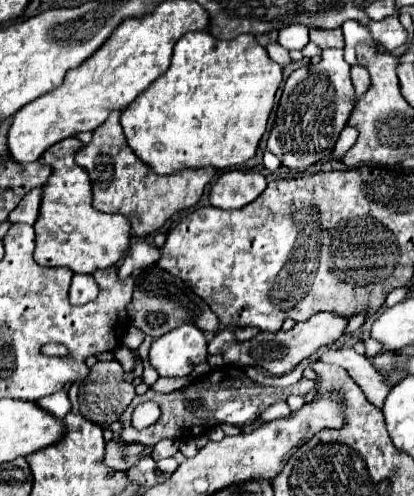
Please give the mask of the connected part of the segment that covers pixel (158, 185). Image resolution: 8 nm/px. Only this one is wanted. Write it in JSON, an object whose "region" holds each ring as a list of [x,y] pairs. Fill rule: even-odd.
{"region":[[[112,112],[102,126],[92,134],[92,142],[76,154],[76,164],[82,166],[92,182],[92,206],[108,214],[124,214],[130,220],[132,236],[148,236],[158,232],[158,228],[176,212],[192,208],[208,182],[212,182],[214,168],[182,170],[174,176],[156,176],[138,160],[124,140],[120,126],[120,112]]]}

